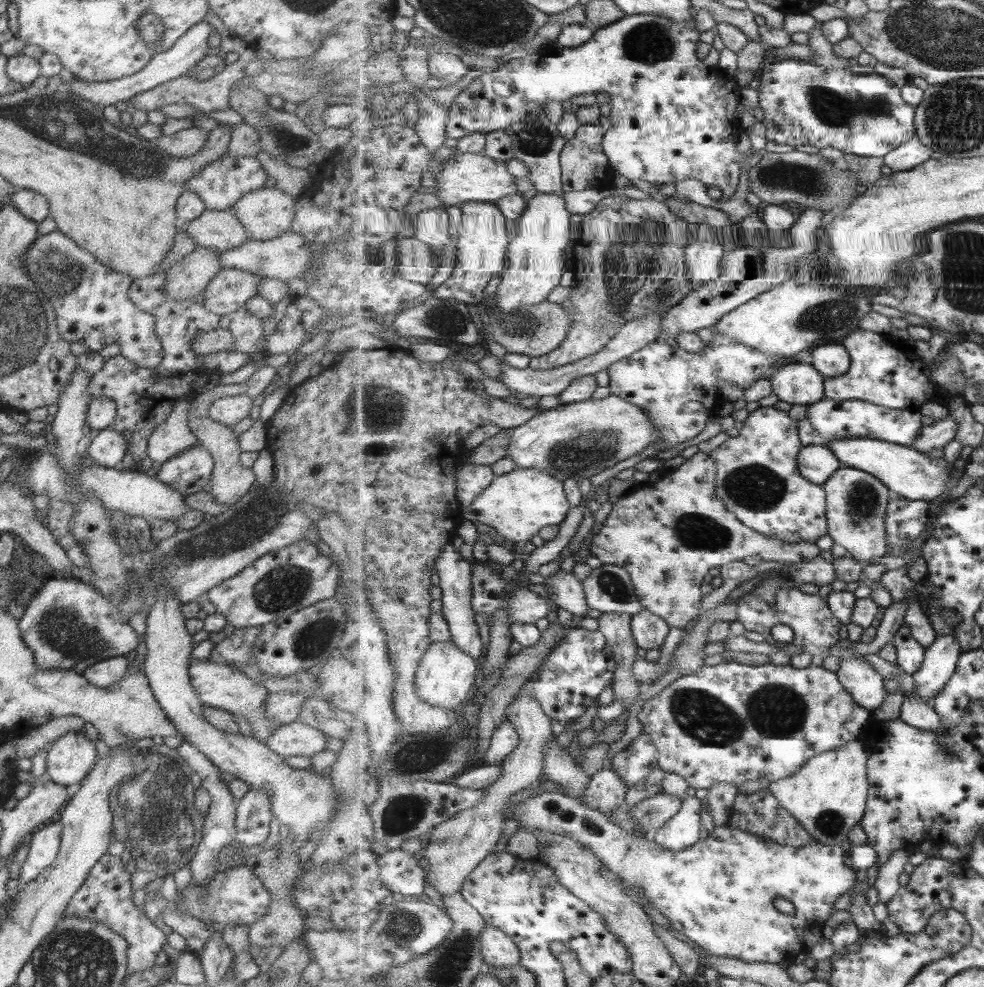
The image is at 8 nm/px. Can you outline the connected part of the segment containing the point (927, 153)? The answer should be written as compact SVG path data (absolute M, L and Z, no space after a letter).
M914 137L909 143L889 152L885 156L884 162L894 172L901 172L912 170L935 157L936 155L931 148L925 146L918 137Z

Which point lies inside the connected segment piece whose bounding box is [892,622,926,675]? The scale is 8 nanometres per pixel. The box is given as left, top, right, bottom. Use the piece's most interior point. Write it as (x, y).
(911, 654)

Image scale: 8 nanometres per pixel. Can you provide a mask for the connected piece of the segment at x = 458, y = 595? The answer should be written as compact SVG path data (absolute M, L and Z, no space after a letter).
M450 543L439 557L436 570L439 573L439 585L443 592L441 597L444 604L442 613L450 625L452 643L455 643L455 646L459 650L463 650L465 654L469 654L471 658L481 661L481 654L485 652L485 646L483 646L483 640L481 640L479 626L475 622L475 608L473 608L472 601L474 595L472 565L471 559L465 559L460 549L457 551Z

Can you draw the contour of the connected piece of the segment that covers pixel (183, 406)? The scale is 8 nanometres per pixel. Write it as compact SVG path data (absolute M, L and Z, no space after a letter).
M176 402L171 414L147 437L146 456L152 461L162 463L171 456L183 452L183 449L199 443L187 424L189 407L190 402Z

